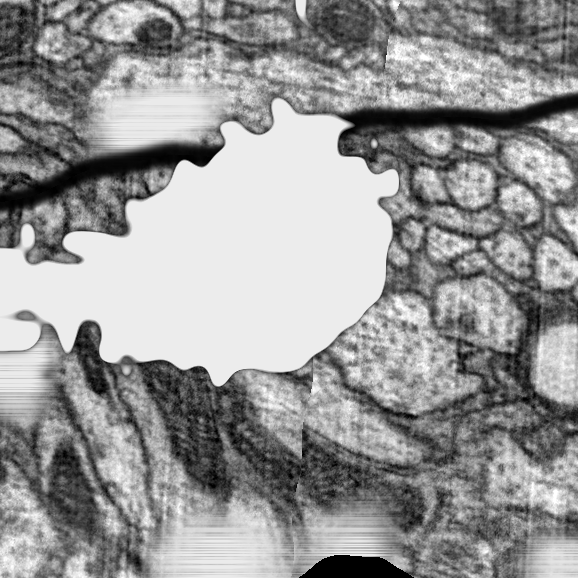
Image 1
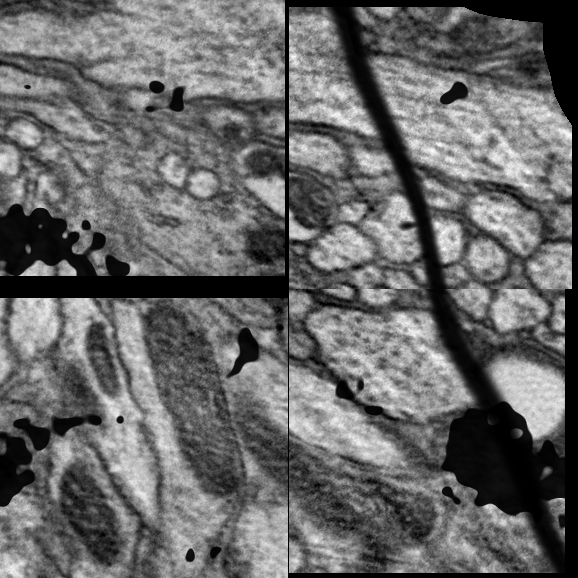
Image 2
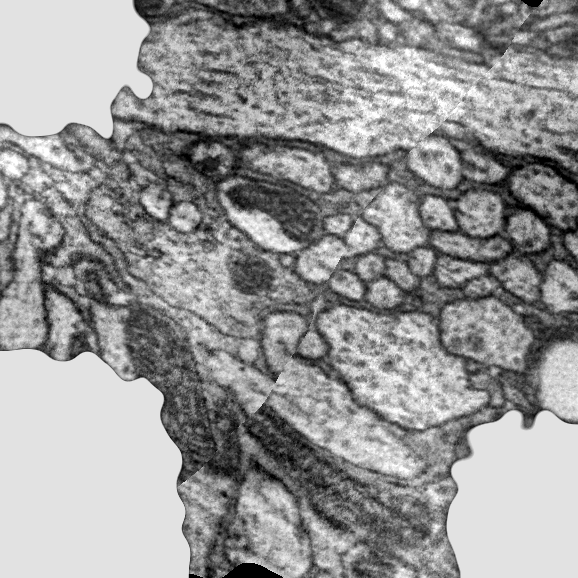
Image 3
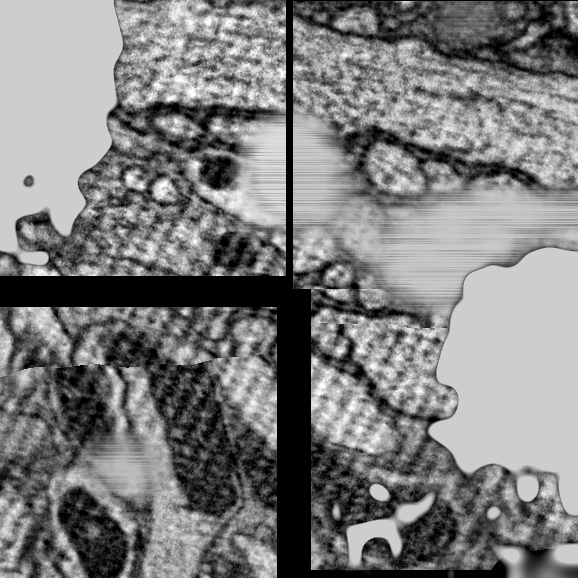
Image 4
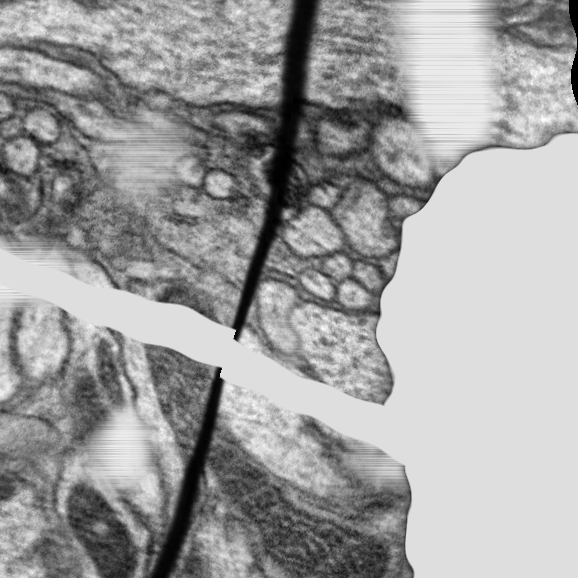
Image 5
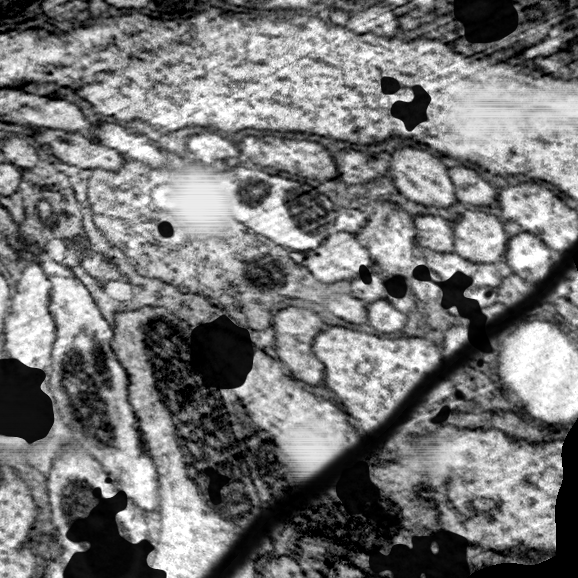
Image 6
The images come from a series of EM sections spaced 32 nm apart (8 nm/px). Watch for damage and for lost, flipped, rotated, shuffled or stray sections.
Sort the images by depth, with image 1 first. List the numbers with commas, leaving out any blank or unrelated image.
1, 3, 2, 5, 6, 4

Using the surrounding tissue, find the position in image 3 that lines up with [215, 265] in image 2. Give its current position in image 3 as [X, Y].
[198, 296]

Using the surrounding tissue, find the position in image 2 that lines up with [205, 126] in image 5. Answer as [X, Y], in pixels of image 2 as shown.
[186, 122]

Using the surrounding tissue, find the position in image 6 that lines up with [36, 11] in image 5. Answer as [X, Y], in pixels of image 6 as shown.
[12, 48]

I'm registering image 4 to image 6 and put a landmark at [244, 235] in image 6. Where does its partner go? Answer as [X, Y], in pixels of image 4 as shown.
[214, 214]

